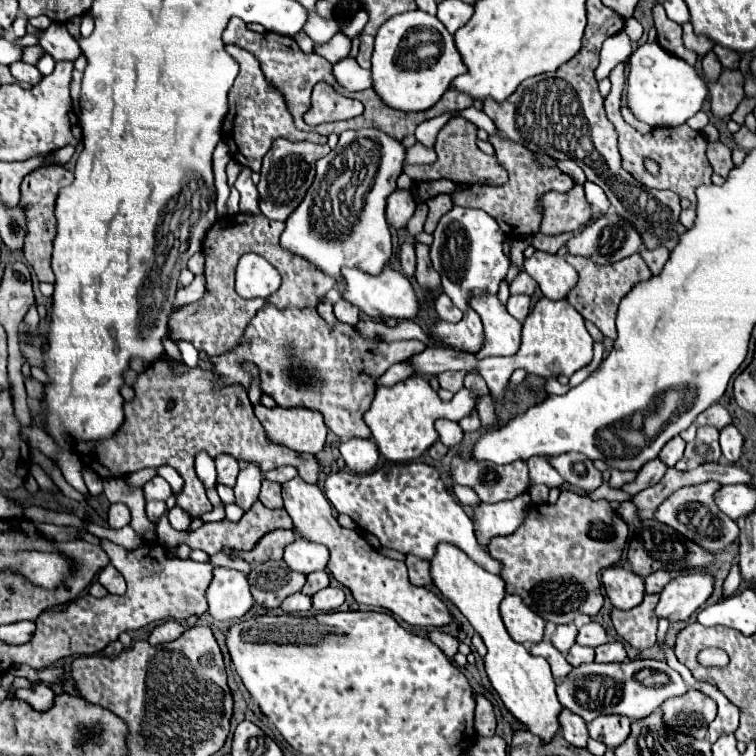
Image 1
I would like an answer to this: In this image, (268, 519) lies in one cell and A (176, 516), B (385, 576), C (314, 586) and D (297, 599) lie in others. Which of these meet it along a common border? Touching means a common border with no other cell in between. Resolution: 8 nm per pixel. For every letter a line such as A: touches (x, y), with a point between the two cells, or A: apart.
A: touches (172, 526)
B: touches (290, 517)
C: apart
D: apart

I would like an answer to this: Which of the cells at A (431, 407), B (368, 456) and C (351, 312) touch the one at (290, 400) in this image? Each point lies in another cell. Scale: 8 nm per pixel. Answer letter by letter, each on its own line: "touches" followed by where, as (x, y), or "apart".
A: touches (364, 414)
B: touches (356, 438)
C: touches (346, 323)

